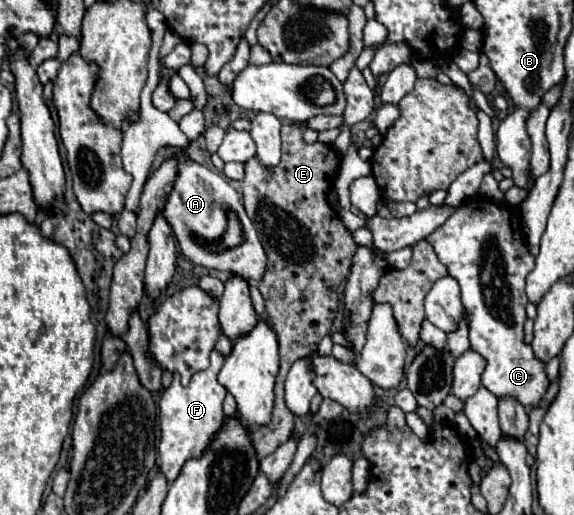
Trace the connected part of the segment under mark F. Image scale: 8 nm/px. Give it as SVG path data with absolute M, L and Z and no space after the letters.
M213 350L211 352L211 364L207 370L203 372L195 372L189 386L181 386L179 378L173 378L173 384L163 390L161 394L161 402L159 402L159 418L161 418L161 442L159 442L159 472L167 478L167 482L171 484L183 464L189 458L201 458L203 452L209 448L211 440L215 438L215 434L223 428L223 398L227 394L227 390L217 382L217 374L223 366L225 358Z

